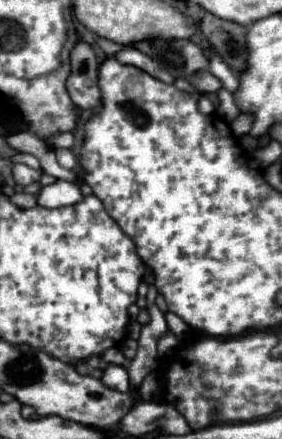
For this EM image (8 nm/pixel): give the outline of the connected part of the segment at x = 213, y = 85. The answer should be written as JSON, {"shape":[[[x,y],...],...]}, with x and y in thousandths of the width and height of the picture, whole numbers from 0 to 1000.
{"shape":[[[702,164],[695,173],[681,173],[681,187],[688,187],[695,205],[709,205],[716,214],[745,214],[745,210],[759,214],[787,200],[787,187],[745,164]]]}

